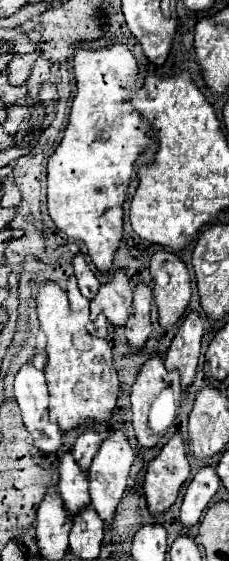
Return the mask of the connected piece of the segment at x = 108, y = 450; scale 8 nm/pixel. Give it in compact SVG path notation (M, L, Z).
M110 430L108 440L102 444L98 454L94 456L94 462L92 462L90 472L88 472L90 498L92 498L90 506L104 520L106 526L114 520L116 506L118 506L118 502L120 502L120 498L122 498L122 494L126 490L126 480L128 480L128 472L130 472L132 460L134 460L134 454L132 454L132 448L130 448L124 432L122 430Z

